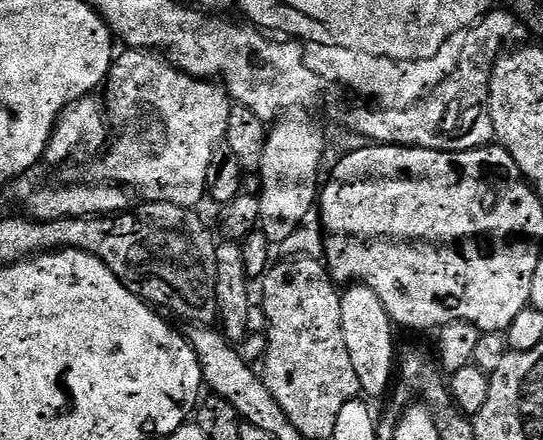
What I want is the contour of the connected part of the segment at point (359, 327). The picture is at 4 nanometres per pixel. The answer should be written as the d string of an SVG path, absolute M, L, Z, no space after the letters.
M351 284L347 286L341 292L340 295L340 306L342 307L342 335L346 339L346 351L350 351L350 360L354 363L354 371L358 374L358 383L360 384L360 392L365 398L373 399L372 397L380 397L388 388L391 387L392 381L394 385L394 374L398 369L398 344L396 345L396 337L392 332L394 332L394 326L390 315L386 311L386 307L382 307L382 299L378 299L378 295L374 295L374 291L370 291L365 285Z

